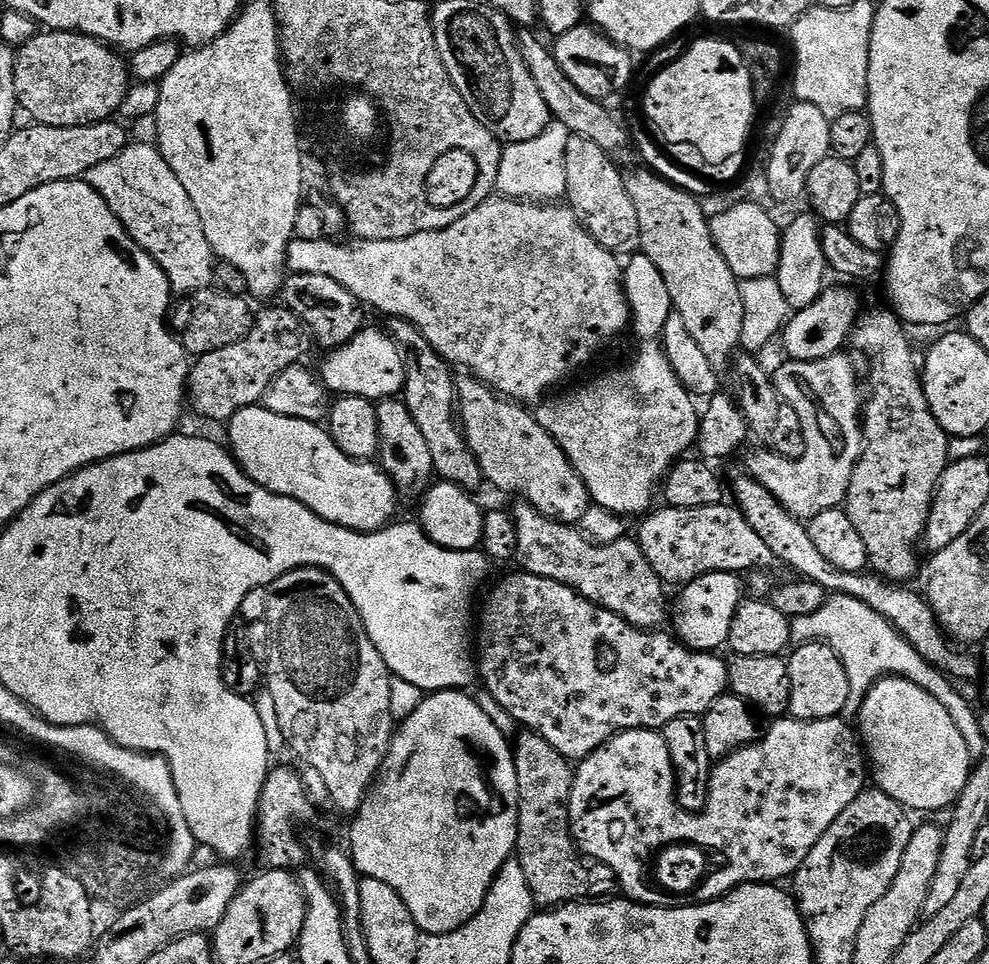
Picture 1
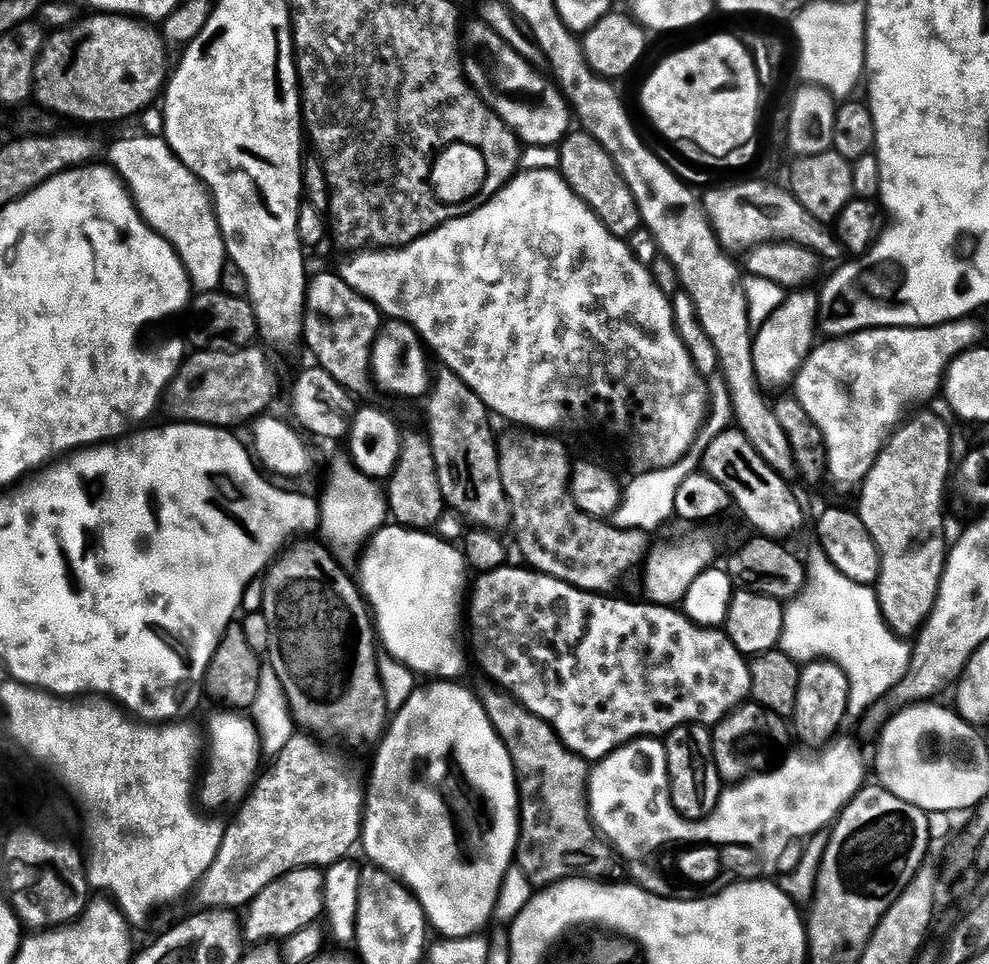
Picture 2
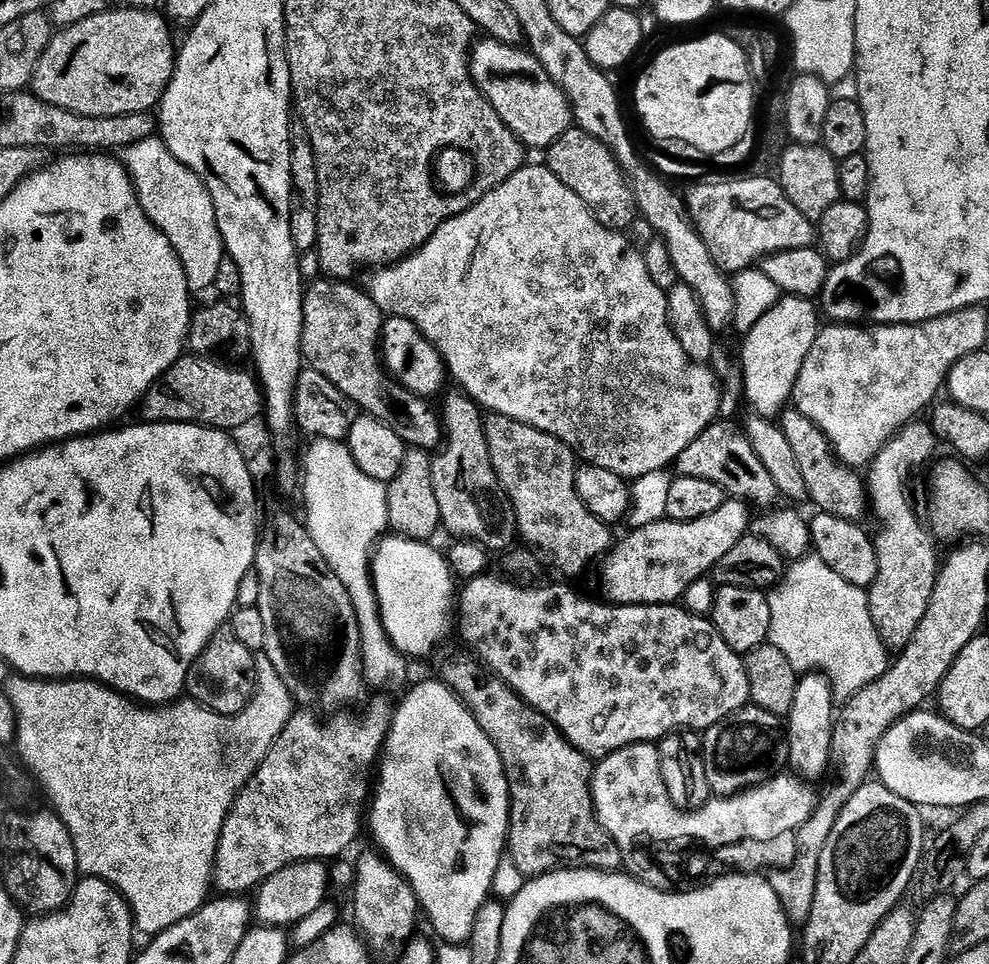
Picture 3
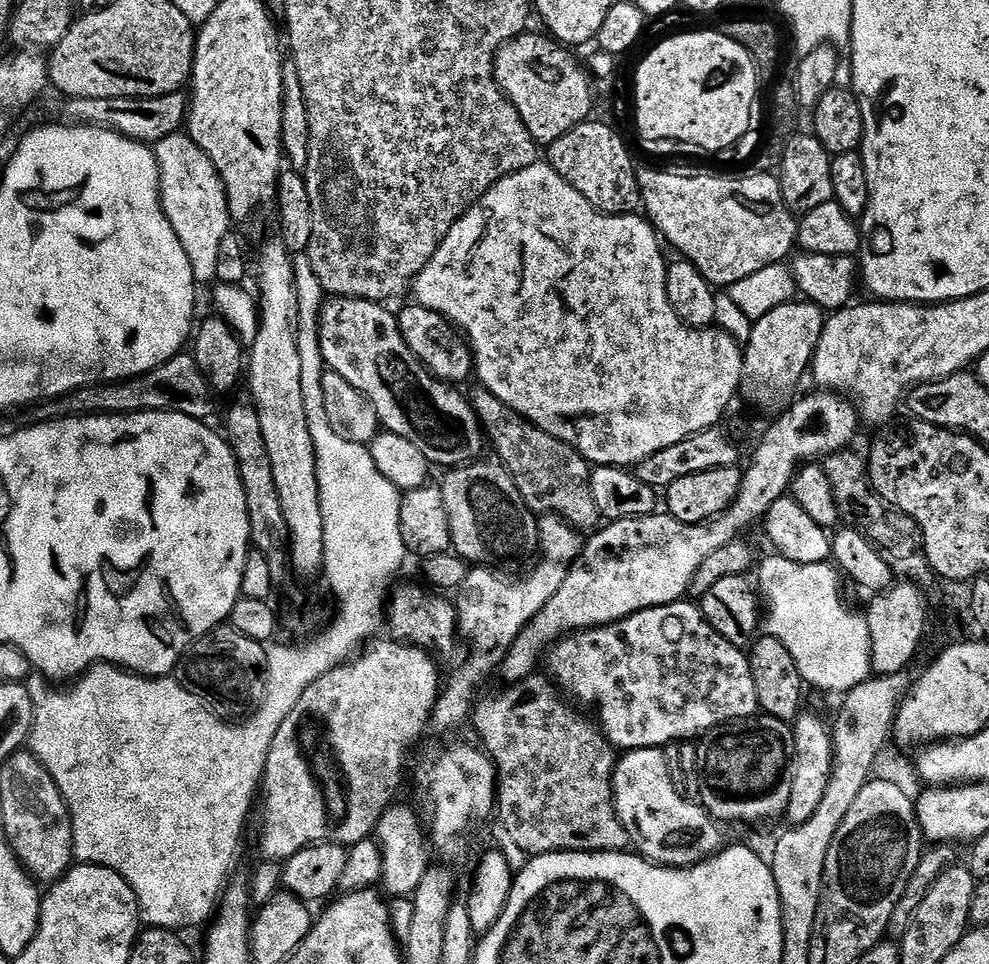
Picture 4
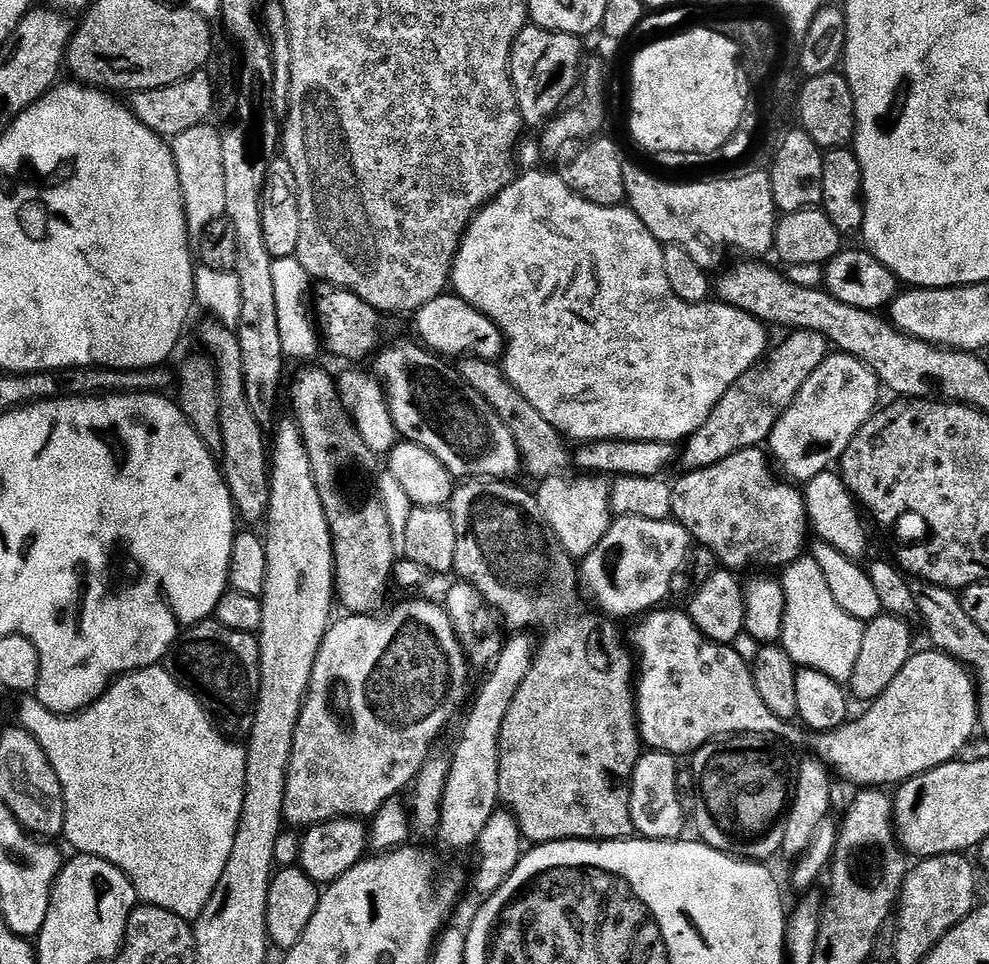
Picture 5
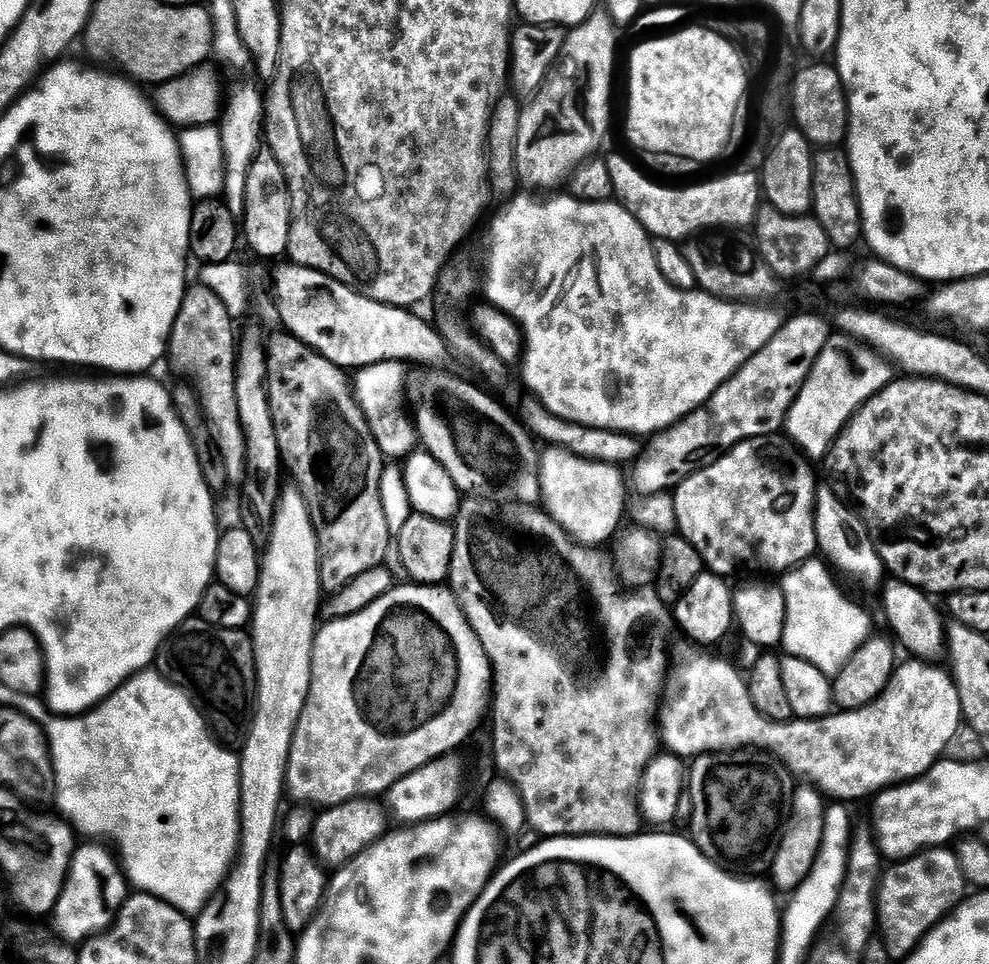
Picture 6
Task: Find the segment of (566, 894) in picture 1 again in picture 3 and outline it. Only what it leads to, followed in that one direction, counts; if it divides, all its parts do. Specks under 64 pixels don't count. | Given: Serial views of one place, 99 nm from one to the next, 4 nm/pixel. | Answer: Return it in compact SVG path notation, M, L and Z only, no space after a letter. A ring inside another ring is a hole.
M456 652L453 656L448 656L440 664L439 679L443 680L453 692L456 693L464 705L474 714L474 718L478 722L478 726L482 726L482 730L490 738L490 742L494 742L494 746L498 750L500 760L504 763L504 773L508 779L508 842L506 852L510 859L514 862L514 866L518 866L518 870L522 870L522 874L526 878L533 876L545 876L548 872L557 871L565 866L579 866L581 868L598 868L602 872L614 872L624 868L624 855L622 850L618 850L618 842L614 842L614 838L610 838L607 830L600 825L600 819L596 817L596 807L592 804L592 773L594 764L589 757L571 744L566 737L562 735L554 726L554 722L550 722L550 718L546 718L536 708L532 708L516 691L512 689L504 680L500 679L495 672L489 672L487 667L475 655L467 656L464 652Z

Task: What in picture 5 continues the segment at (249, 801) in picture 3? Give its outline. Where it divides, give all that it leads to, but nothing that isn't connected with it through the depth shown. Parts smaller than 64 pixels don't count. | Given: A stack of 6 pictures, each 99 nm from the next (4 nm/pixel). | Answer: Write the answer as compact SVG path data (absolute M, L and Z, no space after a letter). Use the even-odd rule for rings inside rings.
M408 600L397 606L393 612L358 616L345 615L345 620L337 619L324 635L322 646L318 650L318 658L314 662L314 670L310 678L308 693L300 711L298 724L294 730L294 742L290 754L290 766L286 778L286 794L284 795L284 818L289 825L300 830L307 830L314 824L327 820L342 820L345 818L371 818L380 811L386 801L399 797L400 791L407 789L422 770L433 751L436 739L444 732L444 727L452 720L452 715L460 708L464 695L468 692L468 672L470 665L464 654L464 647L456 636L454 626L450 622L448 612L443 603L432 600Z

